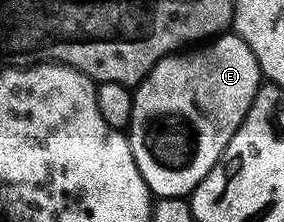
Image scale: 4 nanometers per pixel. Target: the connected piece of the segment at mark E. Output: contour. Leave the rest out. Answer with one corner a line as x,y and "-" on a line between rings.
223,33
197,49
166,55
133,88
128,138
151,196
189,196
220,161
264,83
254,52
237,33

